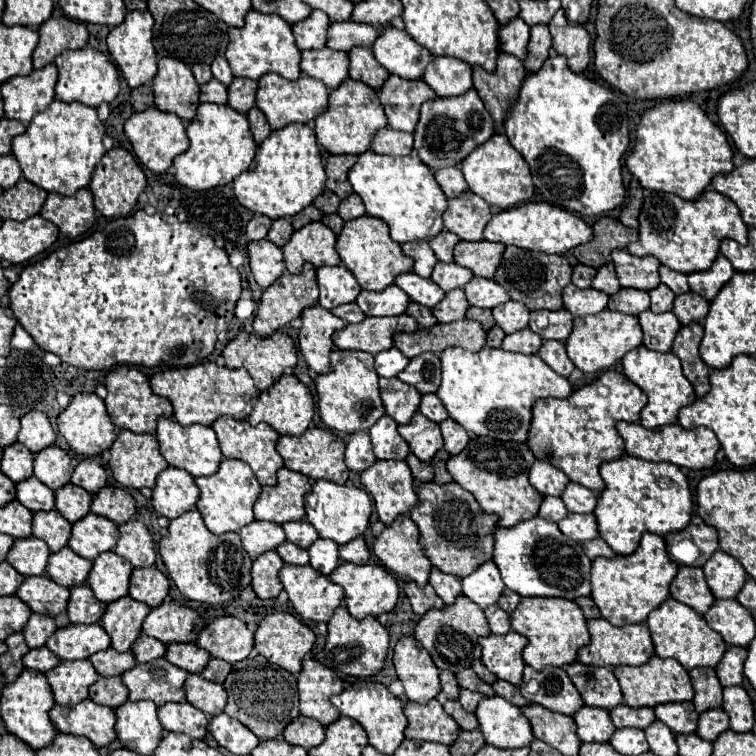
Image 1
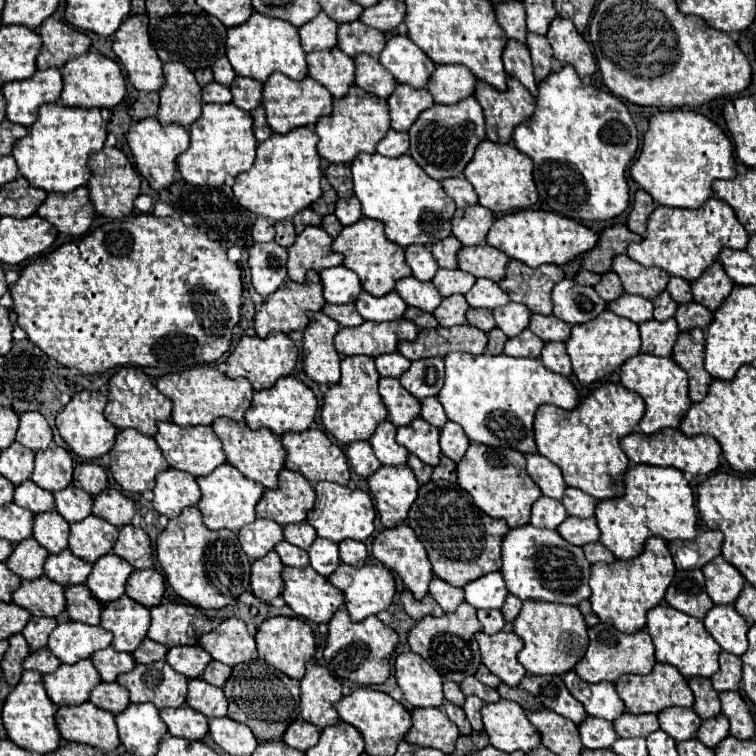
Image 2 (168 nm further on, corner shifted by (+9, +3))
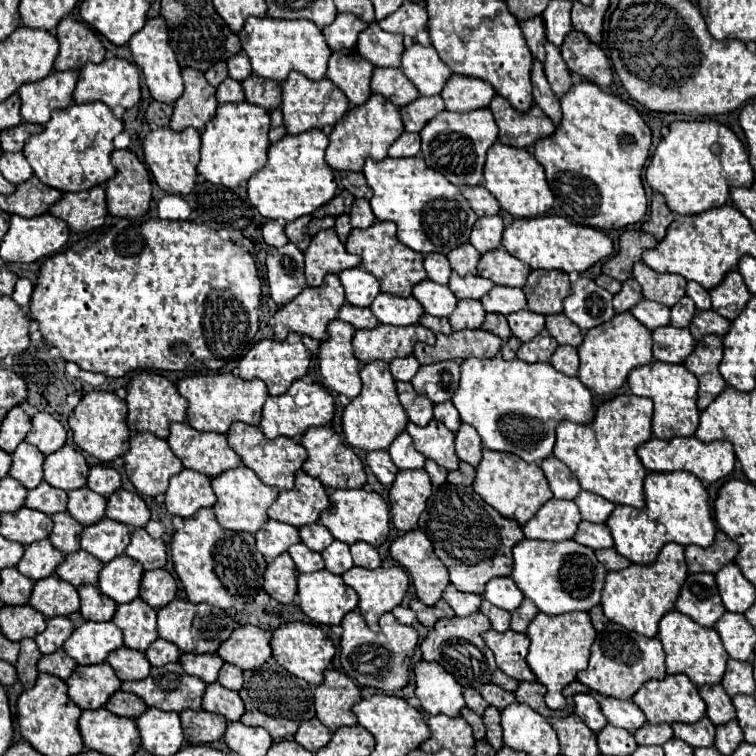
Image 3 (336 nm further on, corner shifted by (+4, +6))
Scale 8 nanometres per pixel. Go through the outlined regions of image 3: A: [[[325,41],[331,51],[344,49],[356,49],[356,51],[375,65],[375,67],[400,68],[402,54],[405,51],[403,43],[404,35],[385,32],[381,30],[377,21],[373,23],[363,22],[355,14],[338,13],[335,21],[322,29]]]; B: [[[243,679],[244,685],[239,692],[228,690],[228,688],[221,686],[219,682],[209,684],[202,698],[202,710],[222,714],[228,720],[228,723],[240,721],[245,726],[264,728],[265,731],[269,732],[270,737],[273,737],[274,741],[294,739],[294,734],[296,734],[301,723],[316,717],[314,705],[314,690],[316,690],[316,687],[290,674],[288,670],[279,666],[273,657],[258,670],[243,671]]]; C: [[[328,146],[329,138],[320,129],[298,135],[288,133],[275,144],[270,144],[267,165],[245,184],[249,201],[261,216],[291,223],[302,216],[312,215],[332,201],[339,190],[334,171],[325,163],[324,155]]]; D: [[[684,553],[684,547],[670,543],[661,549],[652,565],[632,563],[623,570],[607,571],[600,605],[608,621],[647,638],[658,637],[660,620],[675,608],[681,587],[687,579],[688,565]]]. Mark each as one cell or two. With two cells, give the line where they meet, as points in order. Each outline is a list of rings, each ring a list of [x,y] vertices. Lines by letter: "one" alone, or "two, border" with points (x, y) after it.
A: two, border (370, 23), (357, 37), (356, 48)
B: two, border (238, 692), (244, 706), (244, 713), (240, 720)
C: one
D: one

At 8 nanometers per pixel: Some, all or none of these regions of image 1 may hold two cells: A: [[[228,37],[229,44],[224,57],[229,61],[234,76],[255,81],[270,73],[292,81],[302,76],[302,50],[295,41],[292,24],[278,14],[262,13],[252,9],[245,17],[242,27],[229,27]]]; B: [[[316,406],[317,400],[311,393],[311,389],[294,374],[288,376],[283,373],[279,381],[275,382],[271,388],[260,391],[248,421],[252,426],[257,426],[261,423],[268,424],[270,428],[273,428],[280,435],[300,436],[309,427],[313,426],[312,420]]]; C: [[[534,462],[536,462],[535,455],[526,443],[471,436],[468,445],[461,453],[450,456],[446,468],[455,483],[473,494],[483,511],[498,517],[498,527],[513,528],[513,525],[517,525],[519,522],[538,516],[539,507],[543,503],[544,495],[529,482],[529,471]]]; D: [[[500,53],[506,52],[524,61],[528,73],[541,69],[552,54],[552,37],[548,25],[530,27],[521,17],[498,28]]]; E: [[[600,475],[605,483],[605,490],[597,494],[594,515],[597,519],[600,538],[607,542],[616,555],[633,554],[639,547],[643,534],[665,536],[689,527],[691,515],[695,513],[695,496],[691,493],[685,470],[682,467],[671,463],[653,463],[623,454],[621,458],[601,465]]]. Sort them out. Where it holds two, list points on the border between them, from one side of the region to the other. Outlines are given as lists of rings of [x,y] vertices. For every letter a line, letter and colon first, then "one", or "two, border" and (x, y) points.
A: one
B: one
C: one
D: two, border (530, 27), (527, 44), (524, 61)
E: one

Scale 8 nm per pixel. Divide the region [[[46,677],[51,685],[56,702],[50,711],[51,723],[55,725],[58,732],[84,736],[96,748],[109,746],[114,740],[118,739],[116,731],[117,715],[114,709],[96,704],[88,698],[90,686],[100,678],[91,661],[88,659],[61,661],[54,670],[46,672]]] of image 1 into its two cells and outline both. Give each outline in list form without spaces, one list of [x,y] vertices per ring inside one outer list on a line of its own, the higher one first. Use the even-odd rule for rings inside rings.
[[[88,659],[75,661],[61,661],[54,669],[46,672],[47,680],[51,685],[56,704],[71,706],[78,704],[89,697],[89,688],[95,684],[100,675],[95,670],[93,663]]]
[[[88,697],[71,706],[55,703],[50,718],[58,732],[84,736],[96,748],[109,746],[118,739],[114,709],[96,704]]]

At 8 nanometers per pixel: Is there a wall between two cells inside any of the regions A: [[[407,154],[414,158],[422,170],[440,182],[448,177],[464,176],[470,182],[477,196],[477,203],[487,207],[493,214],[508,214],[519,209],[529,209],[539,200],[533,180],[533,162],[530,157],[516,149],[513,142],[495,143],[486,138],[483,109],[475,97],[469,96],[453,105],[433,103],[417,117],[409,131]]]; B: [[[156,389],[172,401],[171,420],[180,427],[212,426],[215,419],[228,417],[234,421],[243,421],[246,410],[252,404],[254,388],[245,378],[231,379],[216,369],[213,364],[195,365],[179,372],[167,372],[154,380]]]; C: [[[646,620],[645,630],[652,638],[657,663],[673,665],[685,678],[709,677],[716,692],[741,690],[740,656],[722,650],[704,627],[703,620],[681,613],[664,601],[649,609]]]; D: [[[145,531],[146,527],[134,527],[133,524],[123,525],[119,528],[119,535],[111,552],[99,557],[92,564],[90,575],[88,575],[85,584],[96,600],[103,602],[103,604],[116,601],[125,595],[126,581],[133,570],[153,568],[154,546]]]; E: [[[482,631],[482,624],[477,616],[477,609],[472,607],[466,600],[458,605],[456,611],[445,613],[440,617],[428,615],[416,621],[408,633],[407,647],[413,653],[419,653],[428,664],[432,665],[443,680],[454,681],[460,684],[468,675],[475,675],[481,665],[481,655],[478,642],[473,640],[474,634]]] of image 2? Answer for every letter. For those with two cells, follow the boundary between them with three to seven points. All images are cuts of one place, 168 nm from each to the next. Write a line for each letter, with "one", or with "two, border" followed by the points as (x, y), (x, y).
A: two, border (486, 138), (475, 147), (471, 158), (463, 169), (463, 175)
B: one
C: two, border (723, 650), (718, 656), (718, 668), (711, 677)
D: two, border (111, 552), (121, 556), (133, 569)
E: one

